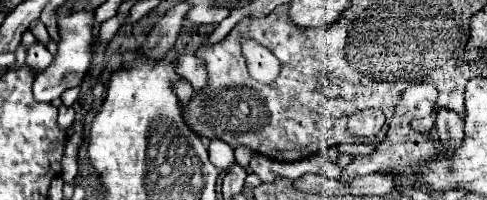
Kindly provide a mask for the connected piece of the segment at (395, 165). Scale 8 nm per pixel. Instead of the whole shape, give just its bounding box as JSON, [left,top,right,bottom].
[342,114,438,182]

